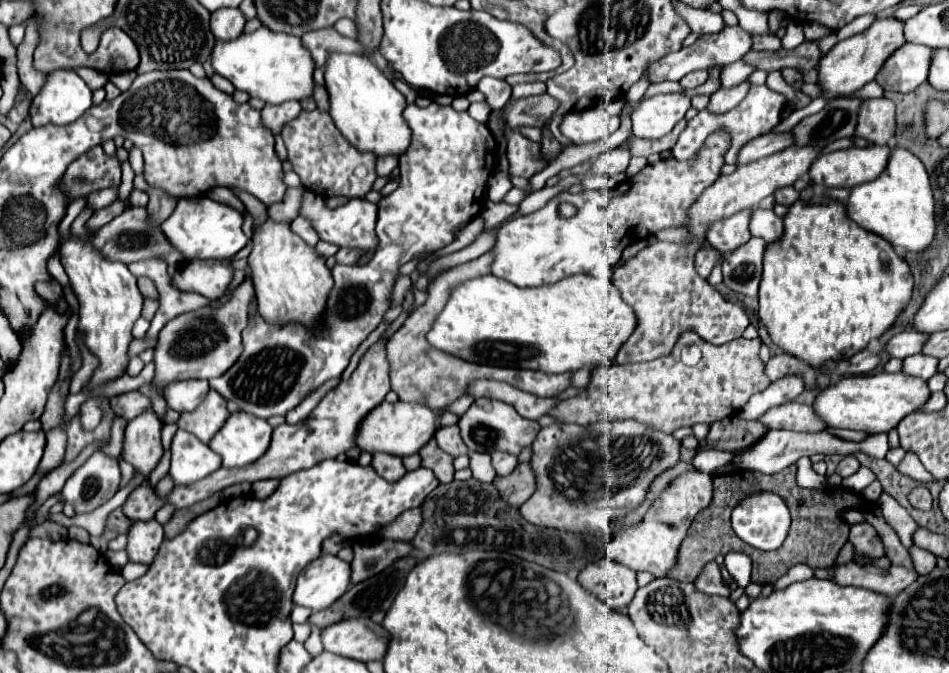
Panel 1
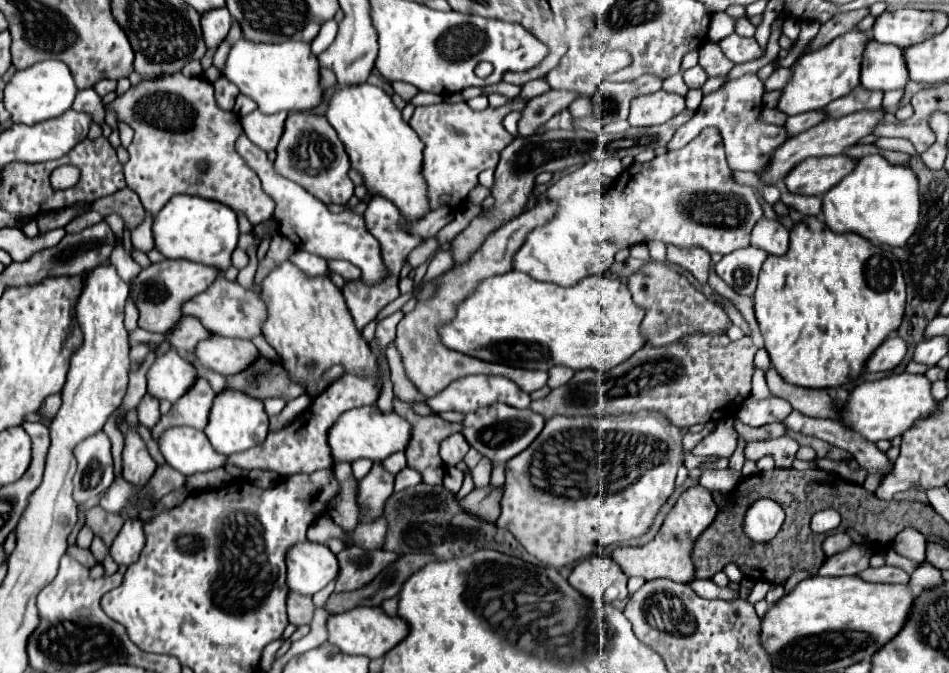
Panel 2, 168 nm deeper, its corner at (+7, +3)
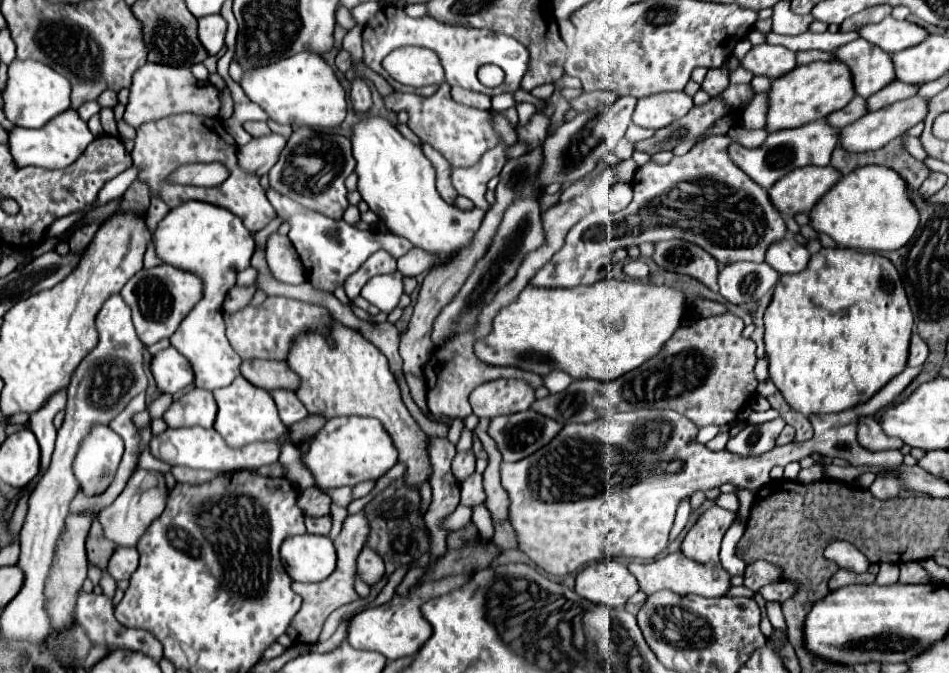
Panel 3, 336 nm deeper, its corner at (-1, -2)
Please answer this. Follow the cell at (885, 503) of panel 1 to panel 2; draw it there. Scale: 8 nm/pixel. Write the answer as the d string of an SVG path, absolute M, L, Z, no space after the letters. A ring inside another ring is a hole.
M904 528L892 540L892 548L906 558L922 562L924 552L926 552L926 536L922 532L918 532L916 528Z

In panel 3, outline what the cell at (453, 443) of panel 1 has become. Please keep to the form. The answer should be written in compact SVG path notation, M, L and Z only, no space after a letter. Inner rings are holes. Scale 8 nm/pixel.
M456 453L454 461L452 461L452 471L454 471L454 477L458 479L458 483L462 483L464 479L468 479L474 473L474 463L476 463L474 453Z

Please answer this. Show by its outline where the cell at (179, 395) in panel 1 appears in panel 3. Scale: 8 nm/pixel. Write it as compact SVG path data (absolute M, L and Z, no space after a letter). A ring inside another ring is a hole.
M172 345L154 355L150 369L152 369L152 375L158 381L158 389L162 393L174 395L194 381L194 373L192 373L190 363Z

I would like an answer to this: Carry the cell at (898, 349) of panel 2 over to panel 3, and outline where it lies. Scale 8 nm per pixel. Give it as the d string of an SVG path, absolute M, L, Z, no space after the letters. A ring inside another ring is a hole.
M912 335L912 343L910 343L910 357L908 357L908 365L910 367L918 367L926 361L928 357L928 345L922 341L922 337Z

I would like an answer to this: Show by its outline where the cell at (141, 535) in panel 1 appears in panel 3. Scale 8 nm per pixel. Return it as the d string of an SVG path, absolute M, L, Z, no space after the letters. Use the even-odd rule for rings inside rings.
M122 547L112 553L106 571L114 577L114 581L122 581L122 579L130 579L136 567L138 567L138 551Z

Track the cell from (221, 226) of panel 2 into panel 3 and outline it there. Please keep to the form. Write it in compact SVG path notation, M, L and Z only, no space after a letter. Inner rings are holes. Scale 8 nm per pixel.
M186 201L180 207L170 209L160 221L154 231L154 247L162 263L194 273L204 283L202 299L180 323L180 329L170 337L170 343L190 361L196 375L196 387L214 391L230 385L230 381L240 375L242 359L226 339L222 303L236 283L236 273L250 267L250 257L254 253L252 233L234 213L222 207L202 201Z

